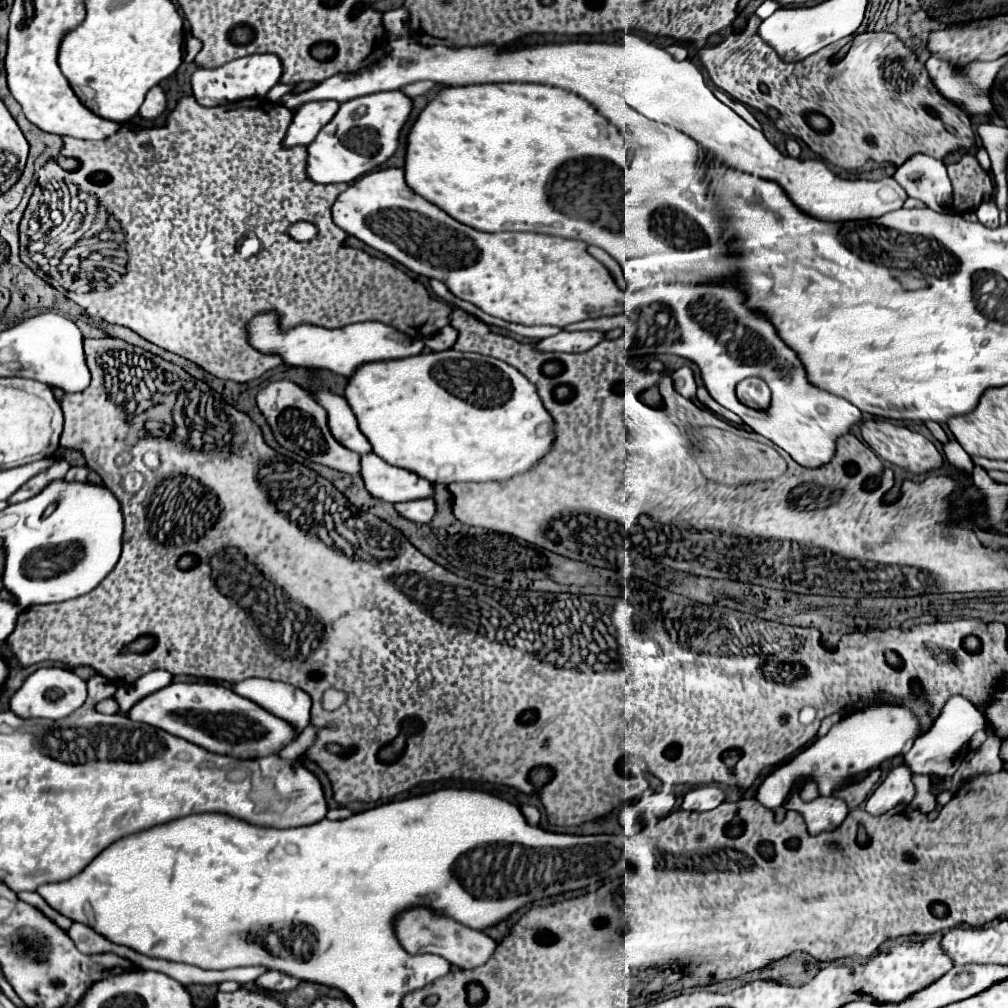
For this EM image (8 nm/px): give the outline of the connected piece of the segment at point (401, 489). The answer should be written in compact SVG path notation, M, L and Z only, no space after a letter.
M361 454L361 478L369 494L391 504L429 498L433 494L431 482L415 472L391 466L375 454Z

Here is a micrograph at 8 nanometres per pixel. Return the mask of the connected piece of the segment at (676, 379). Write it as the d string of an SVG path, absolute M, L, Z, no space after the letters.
M683 366L683 368L675 370L675 372L671 374L671 380L673 380L673 388L675 388L681 396L685 396L685 398L689 398L689 400L695 398L695 378L693 378L691 368Z

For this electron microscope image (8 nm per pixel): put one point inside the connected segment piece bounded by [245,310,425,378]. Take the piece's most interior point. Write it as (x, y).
(342, 350)

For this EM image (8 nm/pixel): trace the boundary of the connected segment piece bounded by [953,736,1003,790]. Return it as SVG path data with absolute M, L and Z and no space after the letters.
M989 736L981 748L977 748L973 754L969 754L969 758L963 760L963 764L959 766L959 770L953 776L953 786L955 790L959 788L961 782L977 776L977 774L991 774L991 772L999 772L1003 762L999 760L999 744L1001 740L997 736Z

